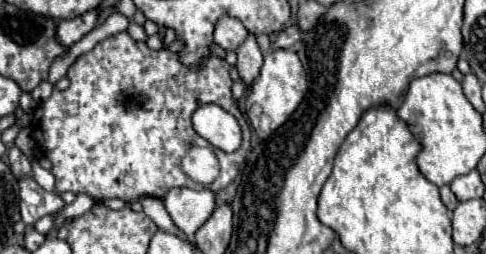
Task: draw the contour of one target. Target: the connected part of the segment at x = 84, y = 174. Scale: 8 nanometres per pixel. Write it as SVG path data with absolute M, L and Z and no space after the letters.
M127 31L117 33L101 43L97 43L89 53L83 53L67 71L67 77L71 81L69 89L59 91L53 89L51 97L47 101L41 101L33 113L31 121L31 137L35 139L37 147L41 147L43 155L51 161L51 173L55 177L55 189L59 193L71 191L75 195L85 193L93 197L95 203L103 203L109 199L123 199L125 203L135 203L143 197L157 197L163 199L169 189L173 187L191 187L201 189L203 185L191 181L183 169L181 159L191 147L209 147L207 141L201 141L201 137L193 131L191 125L191 113L207 103L221 105L225 111L237 117L241 129L243 129L243 145L235 153L223 153L215 149L215 155L219 159L219 177L207 185L211 191L219 191L233 183L233 179L239 173L239 163L245 159L249 151L249 123L245 121L243 113L239 111L237 103L231 95L231 75L229 75L229 63L217 55L205 57L199 67L191 69L185 67L179 61L179 55L161 49L151 51L143 41L135 41Z

